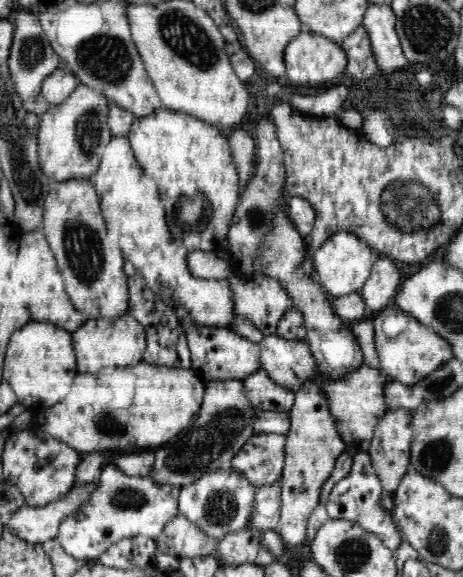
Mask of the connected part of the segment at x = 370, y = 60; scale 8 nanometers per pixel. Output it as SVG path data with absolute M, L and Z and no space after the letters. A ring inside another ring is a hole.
M363 25L355 29L340 45L348 58L345 73L365 78L373 76L379 69L369 35Z

